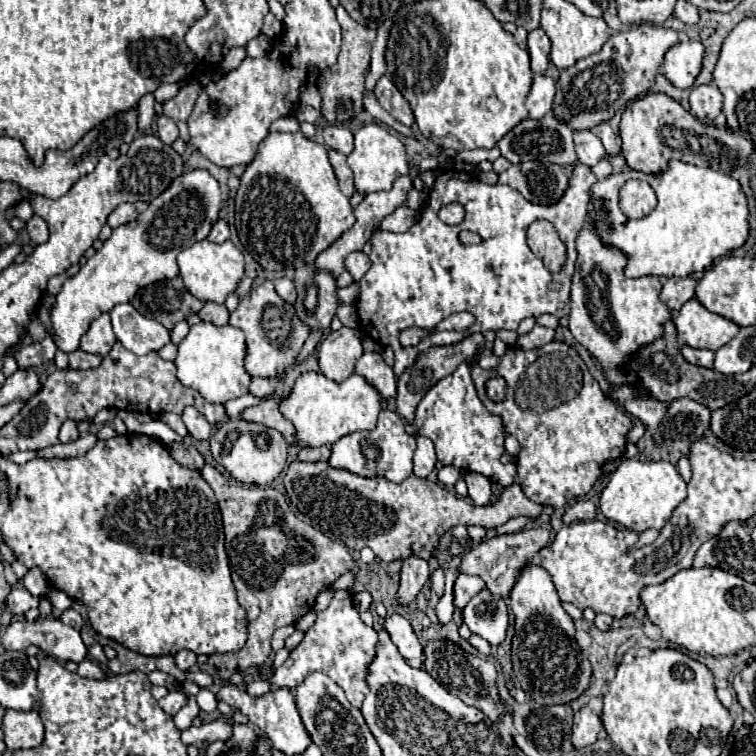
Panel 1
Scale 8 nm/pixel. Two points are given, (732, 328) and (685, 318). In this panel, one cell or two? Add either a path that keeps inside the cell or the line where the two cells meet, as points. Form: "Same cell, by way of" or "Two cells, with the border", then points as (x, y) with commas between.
Same cell, by way of (687, 316)

